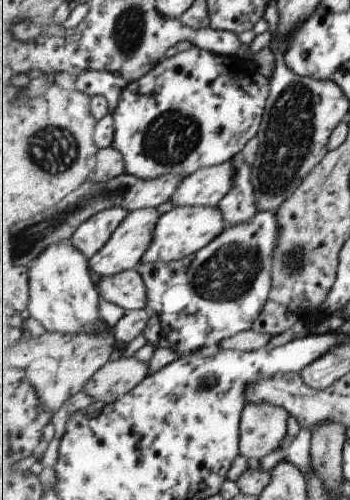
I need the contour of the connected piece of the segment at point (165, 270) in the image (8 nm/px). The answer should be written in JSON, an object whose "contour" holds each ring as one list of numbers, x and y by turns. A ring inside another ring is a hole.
{"contour":[[259,211,252,223,226,228,211,244,192,256,164,264,143,263,137,267,148,289,148,310,160,315,162,336,177,355,199,353,202,357,216,357,222,353,220,342,236,333,251,329,266,307,272,291,272,253,280,241,279,218,275,212]]}

